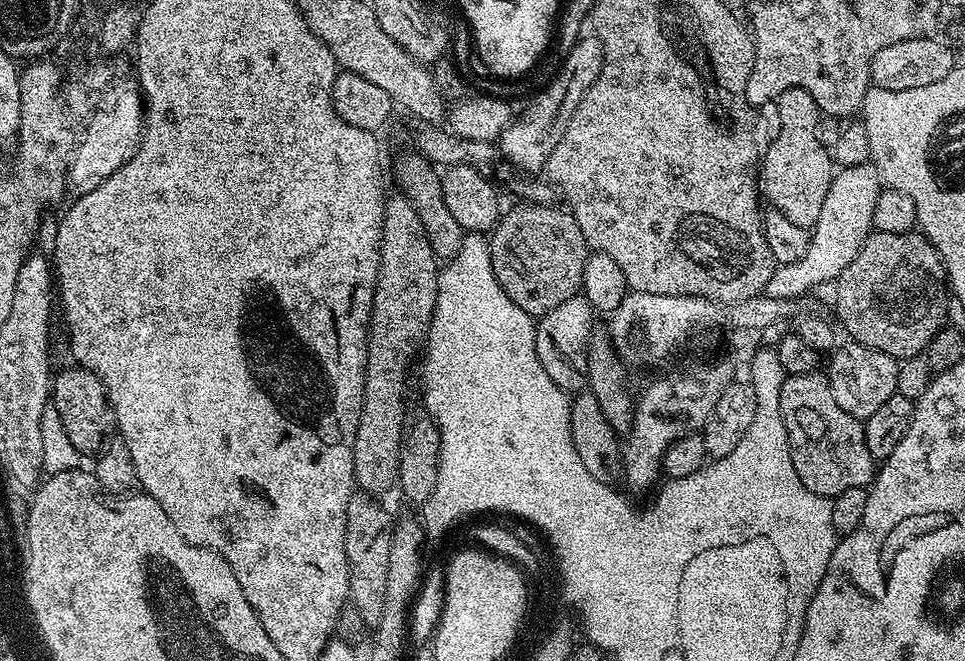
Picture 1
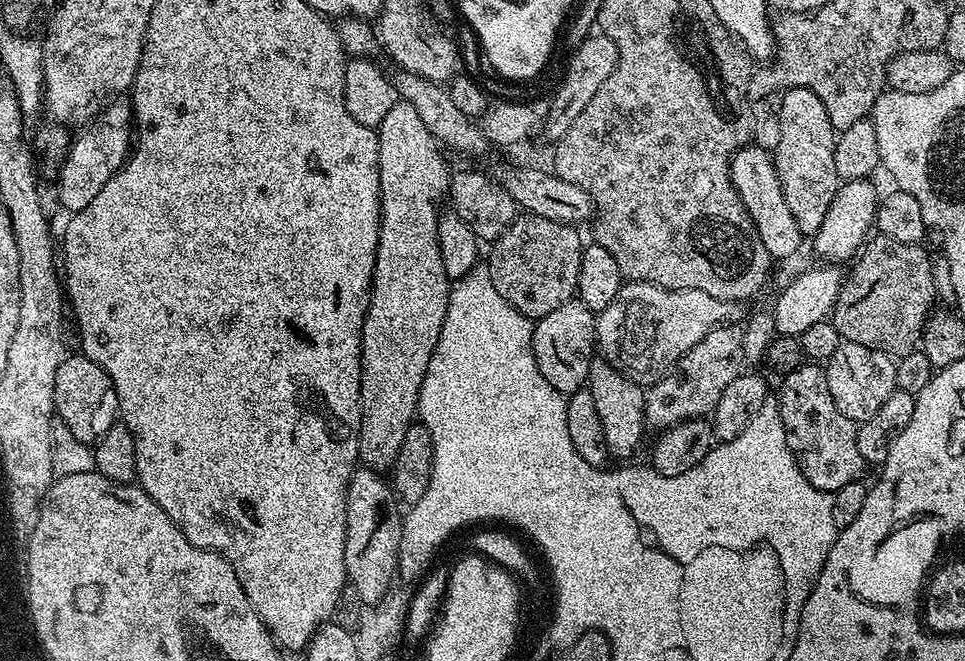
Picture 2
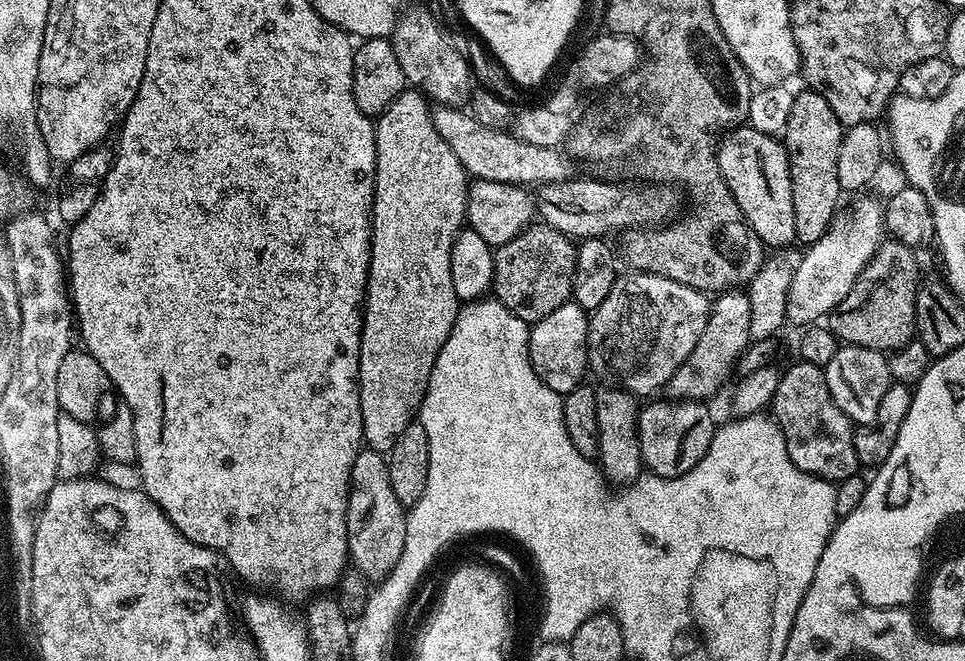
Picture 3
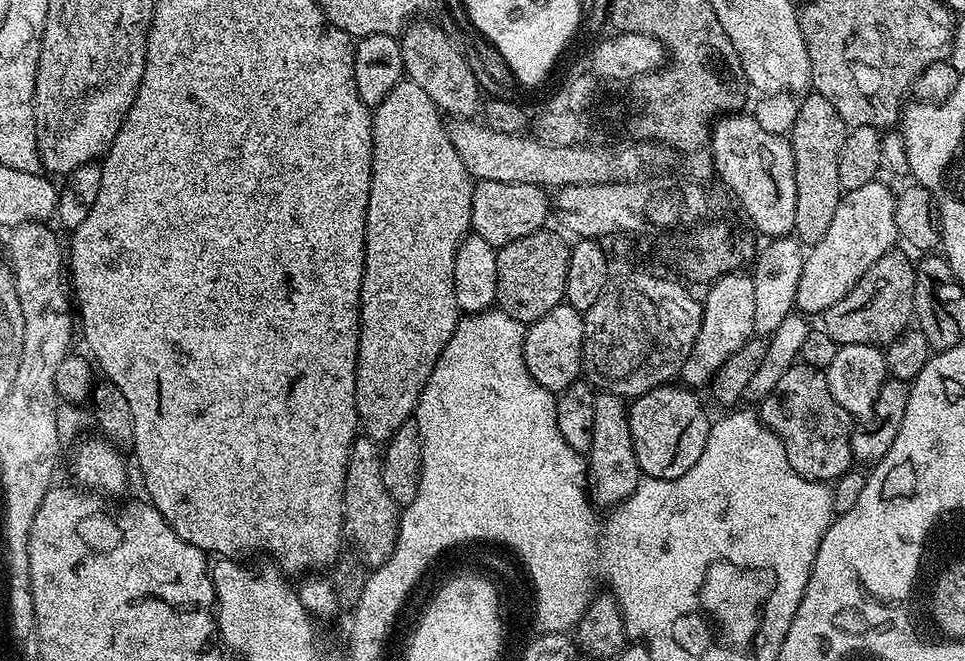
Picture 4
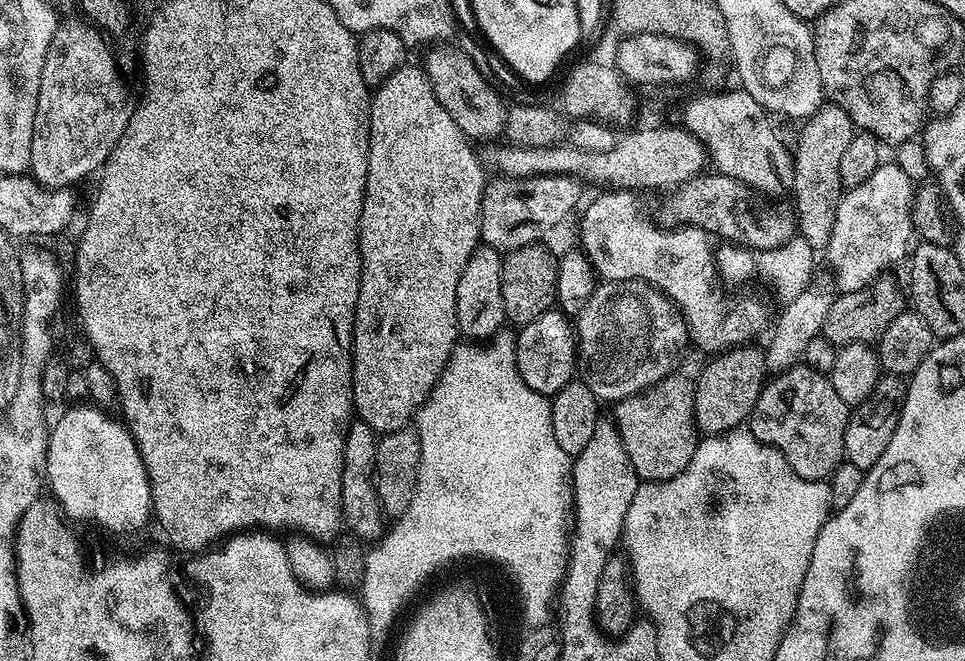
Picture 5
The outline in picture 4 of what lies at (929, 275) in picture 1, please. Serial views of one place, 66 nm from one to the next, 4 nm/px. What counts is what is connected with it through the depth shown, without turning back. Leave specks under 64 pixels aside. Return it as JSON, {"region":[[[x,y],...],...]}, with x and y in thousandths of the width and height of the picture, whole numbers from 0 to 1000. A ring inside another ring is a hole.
{"region":[[[923,378],[908,396],[889,424],[879,445],[866,461],[862,461],[853,474],[852,501],[864,511],[866,522],[873,520],[907,520],[919,523],[925,514],[942,501],[947,484],[947,433],[949,431],[949,413],[951,410],[948,398],[944,399],[932,378]]]}

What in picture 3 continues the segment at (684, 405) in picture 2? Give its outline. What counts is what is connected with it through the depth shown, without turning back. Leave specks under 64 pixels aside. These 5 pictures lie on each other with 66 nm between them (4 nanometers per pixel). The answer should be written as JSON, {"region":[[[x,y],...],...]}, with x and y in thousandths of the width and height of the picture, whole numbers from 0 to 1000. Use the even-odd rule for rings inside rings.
{"region":[[[770,440],[745,443],[737,455],[735,486],[732,487],[731,504],[714,539],[702,557],[702,563],[693,572],[690,593],[701,608],[726,607],[734,608],[738,598],[754,575],[754,567],[767,549],[767,539],[775,526],[779,501],[779,455]]]}

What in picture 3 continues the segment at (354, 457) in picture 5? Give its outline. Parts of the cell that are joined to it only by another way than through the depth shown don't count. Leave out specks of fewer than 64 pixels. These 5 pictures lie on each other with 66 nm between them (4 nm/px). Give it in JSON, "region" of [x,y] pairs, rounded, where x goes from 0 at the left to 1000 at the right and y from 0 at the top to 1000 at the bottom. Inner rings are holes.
{"region":[[[380,675],[374,676],[373,685],[367,693],[367,705],[363,717],[363,743],[361,770],[359,772],[359,796],[361,797],[361,844],[364,858],[377,870],[382,880],[398,877],[412,856],[412,844],[417,844],[417,826],[421,826],[421,779],[420,764],[412,759],[408,741],[404,735],[404,717],[399,685],[389,684]]]}

